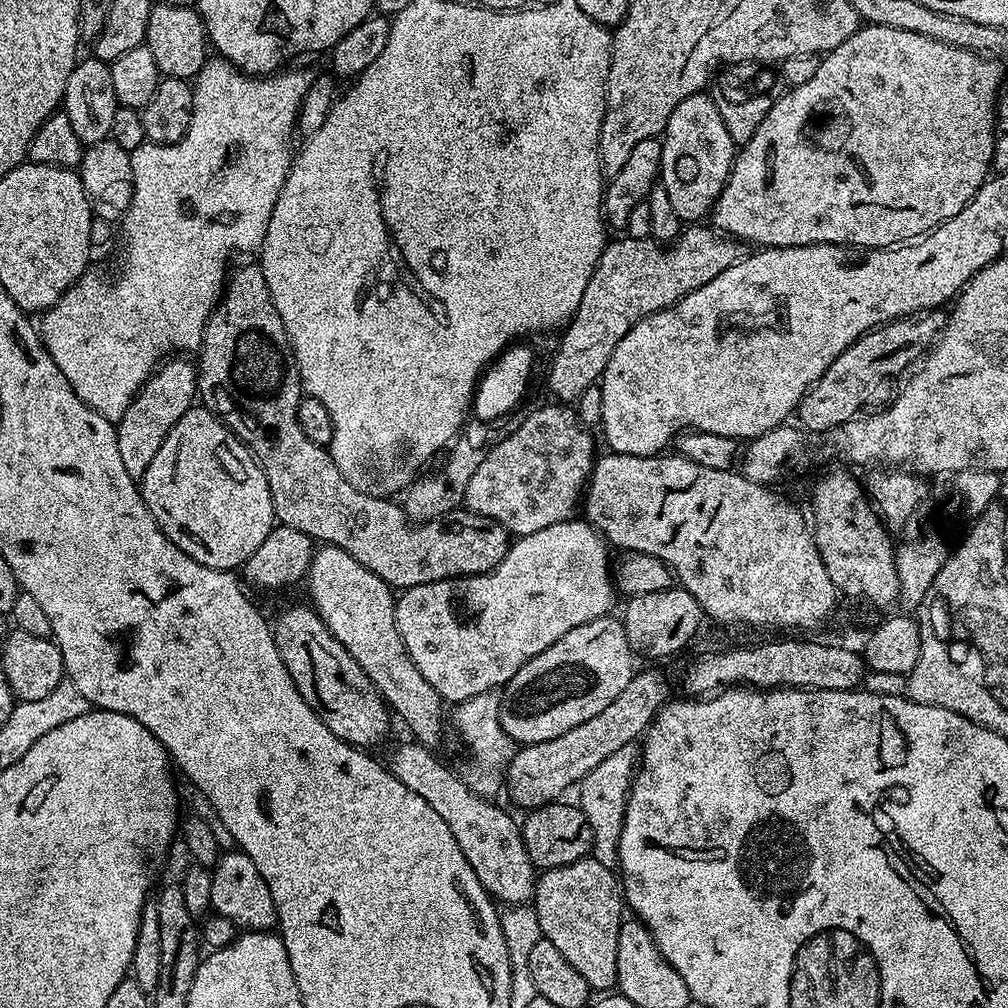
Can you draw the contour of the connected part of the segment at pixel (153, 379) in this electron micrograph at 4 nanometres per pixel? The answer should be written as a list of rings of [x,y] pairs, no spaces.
[[[172,358],[161,363],[140,387],[139,393],[133,396],[126,414],[122,414],[122,418],[116,424],[118,454],[122,454],[126,474],[134,478],[143,478],[154,454],[158,454],[158,446],[162,446],[174,422],[178,422],[178,418],[182,418],[182,414],[186,414],[186,410],[190,410],[197,403],[198,368],[193,361],[191,364],[188,360],[191,359]]]

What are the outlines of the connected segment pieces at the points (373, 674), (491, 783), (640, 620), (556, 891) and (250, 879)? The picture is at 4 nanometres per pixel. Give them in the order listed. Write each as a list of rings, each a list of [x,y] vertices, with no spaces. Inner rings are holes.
[[[325,544],[313,551],[307,584],[311,607],[315,608],[322,622],[326,622],[330,634],[350,650],[350,658],[354,658],[370,682],[374,682],[385,705],[404,719],[405,726],[416,735],[413,737],[419,743],[436,746],[444,732],[444,724],[446,728],[446,704],[434,686],[422,678],[404,648],[402,634],[398,634],[397,597],[393,589],[378,578],[378,574],[366,570],[362,562],[346,554],[346,550],[333,544]]]
[[[499,691],[483,692],[469,700],[459,701],[456,708],[451,709],[450,724],[460,731],[468,752],[472,755],[472,765],[468,772],[472,775],[470,787],[477,796],[485,798],[495,797],[495,792],[502,788],[502,773],[507,769],[509,759],[514,751],[514,742],[502,730],[500,725],[500,697]]]
[[[679,586],[649,594],[636,595],[626,603],[622,623],[627,642],[635,655],[650,658],[664,658],[682,649],[695,634],[704,615],[692,594]]]
[[[591,854],[566,866],[543,869],[536,881],[534,907],[541,937],[549,940],[554,950],[558,950],[558,954],[562,954],[562,958],[566,958],[566,962],[570,962],[570,966],[574,966],[574,970],[586,978],[589,989],[596,991],[597,988],[600,994],[615,989],[618,978],[618,930],[626,919],[626,901],[617,873],[602,866],[602,862],[598,862]]]
[[[239,850],[221,851],[214,868],[211,869],[212,881],[210,882],[211,911],[222,918],[230,918],[237,929],[249,932],[270,932],[277,927],[276,907],[274,898],[270,898],[270,886],[266,886],[266,878],[258,874],[258,866],[244,852]]]

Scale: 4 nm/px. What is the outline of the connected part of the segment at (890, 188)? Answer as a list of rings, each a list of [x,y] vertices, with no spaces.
[[[868,24],[842,42],[834,51],[821,59],[818,70],[810,82],[802,82],[797,88],[789,87],[788,93],[777,95],[772,102],[770,114],[762,118],[762,126],[754,130],[754,138],[746,142],[736,153],[732,173],[728,175],[722,194],[710,213],[710,220],[717,229],[740,242],[753,240],[756,246],[765,248],[789,248],[807,244],[853,244],[863,250],[891,248],[928,235],[942,222],[954,218],[974,198],[974,194],[993,171],[992,155],[997,138],[996,98],[1000,95],[1004,80],[1004,68],[999,59],[985,58],[981,53],[971,52],[958,46],[950,46],[930,38],[926,34],[914,34],[910,30],[898,30],[890,26]]]

